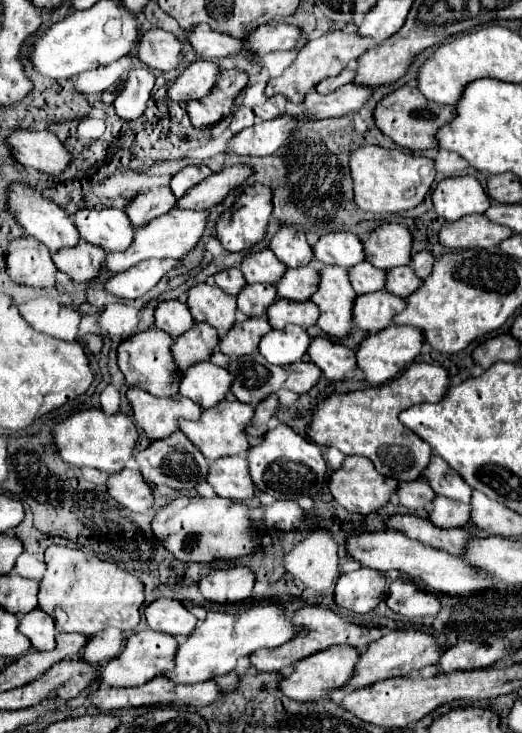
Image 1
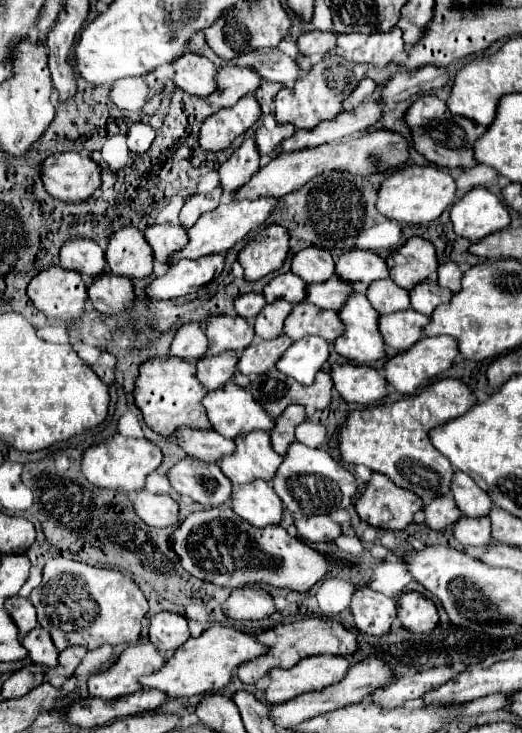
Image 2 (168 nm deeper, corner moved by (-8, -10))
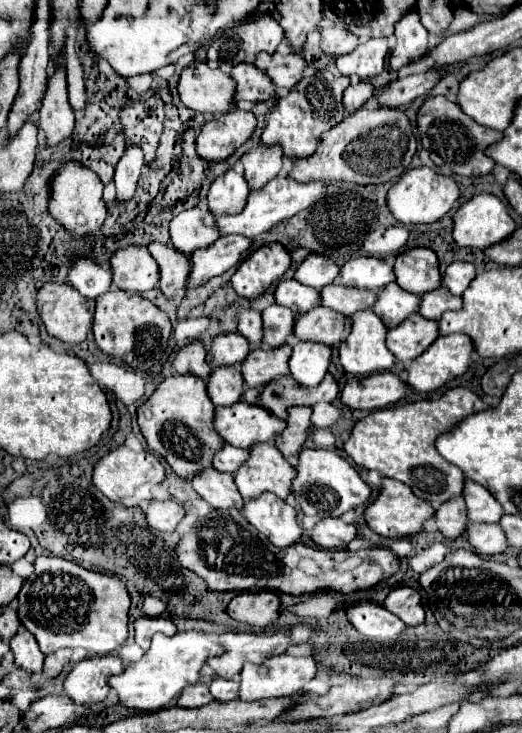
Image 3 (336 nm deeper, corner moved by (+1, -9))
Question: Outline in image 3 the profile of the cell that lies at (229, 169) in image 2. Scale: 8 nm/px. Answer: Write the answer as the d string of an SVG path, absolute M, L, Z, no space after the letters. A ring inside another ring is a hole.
M228 168L220 178L214 178L208 190L208 208L214 216L220 214L236 214L244 208L248 196L248 184L244 182L244 174L236 172L236 168Z

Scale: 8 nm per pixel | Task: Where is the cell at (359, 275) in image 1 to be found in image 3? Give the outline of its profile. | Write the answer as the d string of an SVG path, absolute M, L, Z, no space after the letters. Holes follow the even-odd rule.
M390 282L378 294L372 310L382 318L382 322L384 322L386 328L394 328L406 316L410 316L412 312L416 312L418 304L420 304L418 296L402 290L396 282Z

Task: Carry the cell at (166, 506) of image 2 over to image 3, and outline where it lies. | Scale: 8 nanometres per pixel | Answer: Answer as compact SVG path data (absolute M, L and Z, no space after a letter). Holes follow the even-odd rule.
M152 500L144 512L148 524L154 530L172 532L184 518L184 508L172 500Z

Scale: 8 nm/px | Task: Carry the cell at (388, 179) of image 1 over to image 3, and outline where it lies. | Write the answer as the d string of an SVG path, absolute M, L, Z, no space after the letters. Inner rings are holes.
M412 168L388 190L388 210L402 224L428 224L448 214L458 204L458 196L460 188L452 178L436 174L432 168Z

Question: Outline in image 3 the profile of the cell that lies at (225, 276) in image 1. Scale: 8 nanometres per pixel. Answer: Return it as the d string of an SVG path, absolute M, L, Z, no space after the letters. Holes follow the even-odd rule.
M236 308L236 320L238 320L238 332L248 338L252 344L262 342L262 318L260 312L254 308Z

